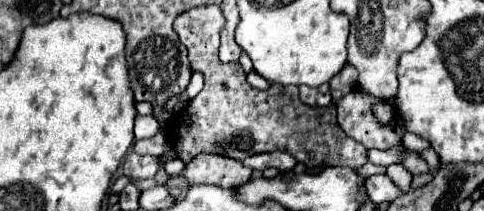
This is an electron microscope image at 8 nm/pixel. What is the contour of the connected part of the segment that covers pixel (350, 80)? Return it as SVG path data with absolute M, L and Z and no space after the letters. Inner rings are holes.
M346 63L344 69L330 81L330 91L332 91L334 101L340 99L344 93L350 93L354 89L356 81L358 81L356 67L350 67L350 63Z

